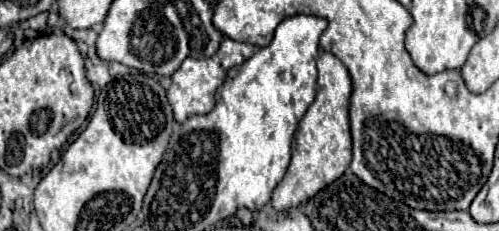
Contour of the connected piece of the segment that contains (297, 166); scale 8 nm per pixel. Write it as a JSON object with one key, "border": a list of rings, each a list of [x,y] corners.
{"border":[[[323,52],[317,58],[317,94],[307,114],[297,126],[293,140],[293,156],[287,168],[285,178],[277,184],[271,204],[275,210],[293,210],[307,204],[323,188],[343,176],[351,162],[351,132],[349,132],[349,96],[351,96],[351,78],[347,68],[331,52]]]}

